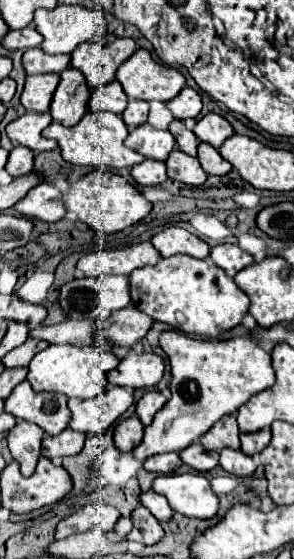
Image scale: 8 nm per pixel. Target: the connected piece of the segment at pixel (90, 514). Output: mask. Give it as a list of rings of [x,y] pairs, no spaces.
[[[93,502],[93,504],[85,504],[83,508],[79,508],[75,514],[71,514],[69,518],[61,520],[55,532],[55,538],[67,538],[75,532],[89,532],[89,530],[101,530],[101,532],[111,532],[115,522],[119,520],[119,510],[115,510],[113,506],[107,506],[103,502]]]

